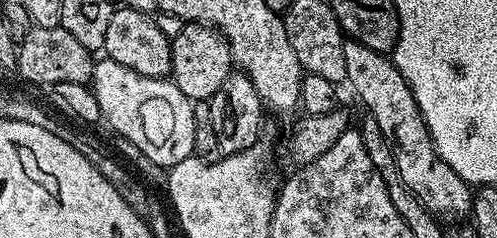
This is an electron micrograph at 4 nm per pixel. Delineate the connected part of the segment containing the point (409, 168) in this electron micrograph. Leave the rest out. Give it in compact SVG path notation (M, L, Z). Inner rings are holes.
M351 39L345 40L346 82L356 92L356 97L365 105L367 116L378 123L378 131L390 143L390 151L394 151L394 163L398 163L398 175L402 175L402 183L406 183L413 195L427 207L429 214L441 217L444 221L460 221L472 211L473 186L467 185L438 155L434 143L430 139L430 131L422 119L422 111L418 111L418 103L398 67L391 56L370 51L362 43Z

